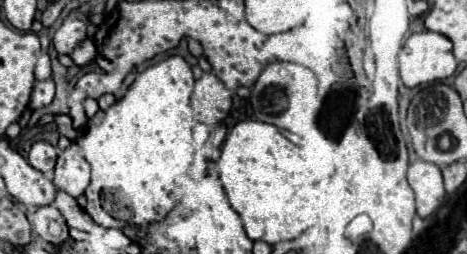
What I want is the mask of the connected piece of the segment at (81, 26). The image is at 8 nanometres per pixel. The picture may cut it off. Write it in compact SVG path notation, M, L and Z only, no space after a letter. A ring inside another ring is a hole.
M67 18L53 34L53 48L59 54L71 54L73 48L87 38L87 26L81 20Z

